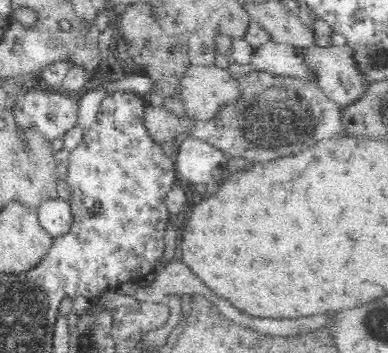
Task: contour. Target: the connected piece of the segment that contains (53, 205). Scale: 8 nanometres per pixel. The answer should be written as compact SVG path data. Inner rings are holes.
M61 197L43 200L37 207L38 220L52 237L65 235L73 223L73 210L70 202Z

